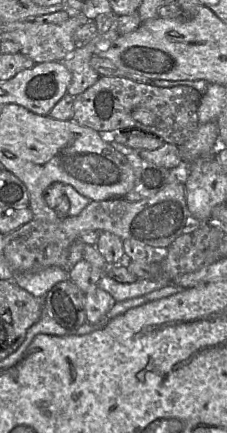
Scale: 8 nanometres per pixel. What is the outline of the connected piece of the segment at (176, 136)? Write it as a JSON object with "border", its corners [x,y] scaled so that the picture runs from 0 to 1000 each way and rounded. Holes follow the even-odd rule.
{"border":[[[441,176],[436,182],[370,212],[326,222],[322,277],[357,291],[401,296],[427,305],[502,300],[612,300],[705,316],[722,328],[797,337],[877,289],[872,247],[885,215],[841,199],[780,196],[762,201],[696,201],[590,187],[559,176]],[[595,249],[639,249],[678,270],[665,289],[639,289],[581,268]]]}

